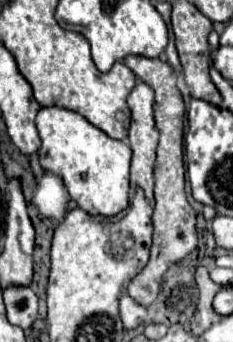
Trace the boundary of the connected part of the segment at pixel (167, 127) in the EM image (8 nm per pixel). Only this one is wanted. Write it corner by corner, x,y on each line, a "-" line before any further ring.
127,55
125,65
155,91
155,121
161,133
155,161
155,213
153,213
153,247
151,259
145,269
129,283
127,293
141,305
151,305
157,299
161,279
165,271
181,261
187,253
197,247
197,227
195,209
187,203
185,195
185,167
183,167
183,125
185,125
185,105
177,89
177,73
173,67
161,59
147,59
139,55

